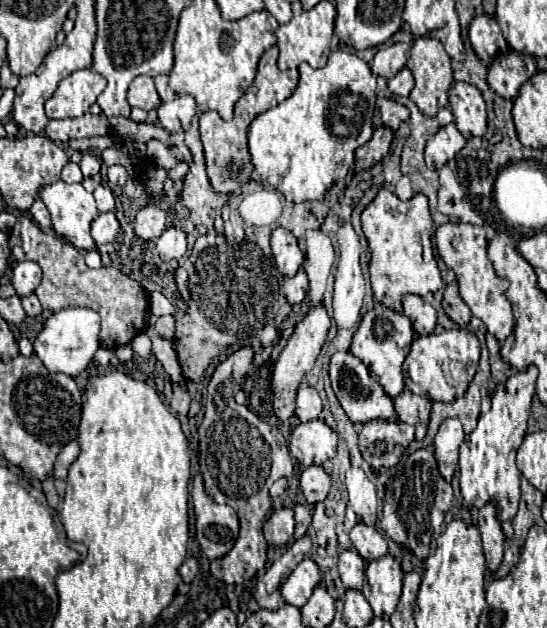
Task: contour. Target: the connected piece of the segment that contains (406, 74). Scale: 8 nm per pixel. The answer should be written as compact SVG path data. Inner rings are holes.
M406 67L388 81L388 89L390 89L394 95L408 97L410 91L412 91L412 87L414 87L414 77L412 77L410 69L406 69Z

